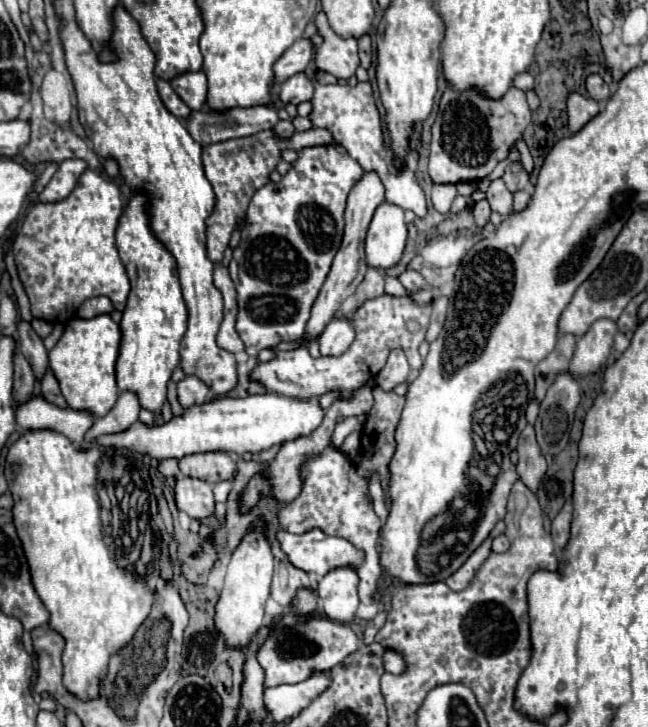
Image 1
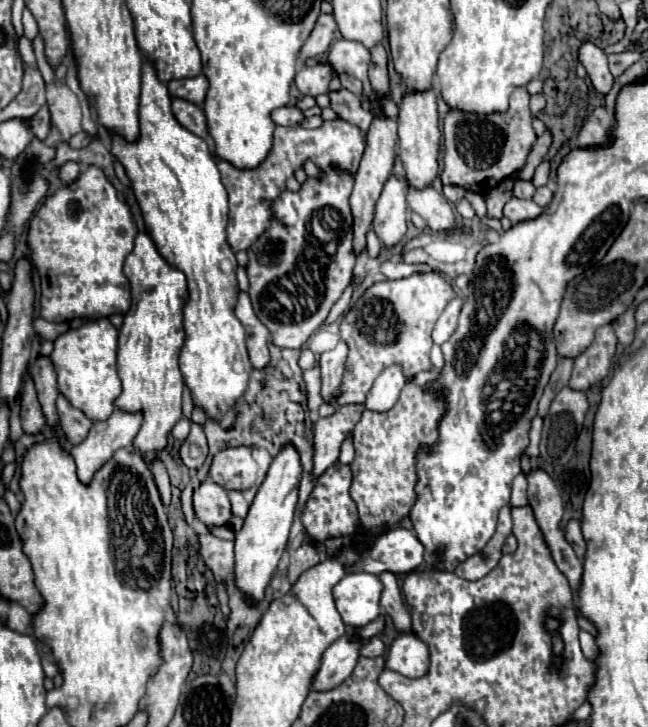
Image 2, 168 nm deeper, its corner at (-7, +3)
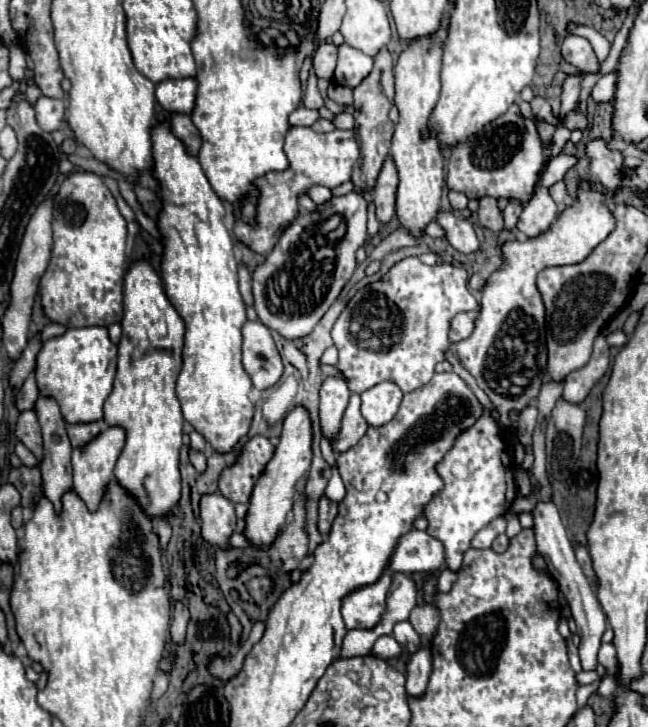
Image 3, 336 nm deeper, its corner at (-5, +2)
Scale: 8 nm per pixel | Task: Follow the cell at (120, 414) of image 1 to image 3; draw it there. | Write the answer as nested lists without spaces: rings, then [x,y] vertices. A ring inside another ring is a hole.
[[[108,427],[96,439],[92,439],[86,447],[80,447],[80,449],[72,451],[71,464],[72,471],[74,471],[74,491],[86,503],[86,507],[90,511],[98,509],[98,505],[100,505],[100,499],[102,499],[110,479],[112,479],[112,471],[114,471],[114,465],[118,461],[118,455],[124,447],[124,439],[126,439],[124,429]]]

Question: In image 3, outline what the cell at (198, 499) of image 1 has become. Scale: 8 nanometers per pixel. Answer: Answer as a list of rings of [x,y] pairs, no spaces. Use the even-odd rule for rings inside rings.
[[[218,493],[204,495],[200,501],[200,519],[202,537],[214,547],[230,549],[230,537],[236,529],[234,503]]]

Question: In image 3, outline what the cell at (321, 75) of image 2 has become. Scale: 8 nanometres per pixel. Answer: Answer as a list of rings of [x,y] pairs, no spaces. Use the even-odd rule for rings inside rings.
[[[324,41],[318,45],[314,53],[314,71],[318,77],[332,79],[334,67],[336,67],[336,57],[338,57],[338,47],[330,41]]]

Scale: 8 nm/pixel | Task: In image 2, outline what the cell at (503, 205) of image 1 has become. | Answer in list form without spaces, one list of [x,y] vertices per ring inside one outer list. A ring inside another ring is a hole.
[[[512,196],[506,204],[504,204],[504,216],[510,218],[510,222],[520,222],[520,220],[530,220],[542,214],[542,206],[534,204],[532,200],[520,200],[516,196]]]

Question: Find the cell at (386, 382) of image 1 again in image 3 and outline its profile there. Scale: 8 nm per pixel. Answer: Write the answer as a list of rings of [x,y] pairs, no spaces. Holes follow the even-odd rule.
[[[384,381],[362,393],[362,415],[372,427],[386,425],[398,411],[402,391],[398,385]]]

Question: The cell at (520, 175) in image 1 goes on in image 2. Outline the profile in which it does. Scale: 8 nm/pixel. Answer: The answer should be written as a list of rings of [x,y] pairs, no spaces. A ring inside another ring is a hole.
[[[516,180],[512,192],[514,192],[516,198],[532,198],[532,194],[534,194],[534,184],[528,182],[528,180]]]

